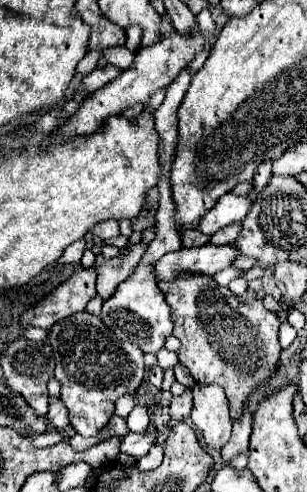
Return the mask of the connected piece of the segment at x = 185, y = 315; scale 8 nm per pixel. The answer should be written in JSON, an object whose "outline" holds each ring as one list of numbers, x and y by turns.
{"outline":[[182,274,172,282,158,282,172,308,174,336,180,338,180,362,190,370,198,384,218,384,230,402,230,416,236,420,248,400,248,394,268,380,280,360,278,326,274,312,266,310,254,290,234,296,228,288,218,286,212,276]]}

